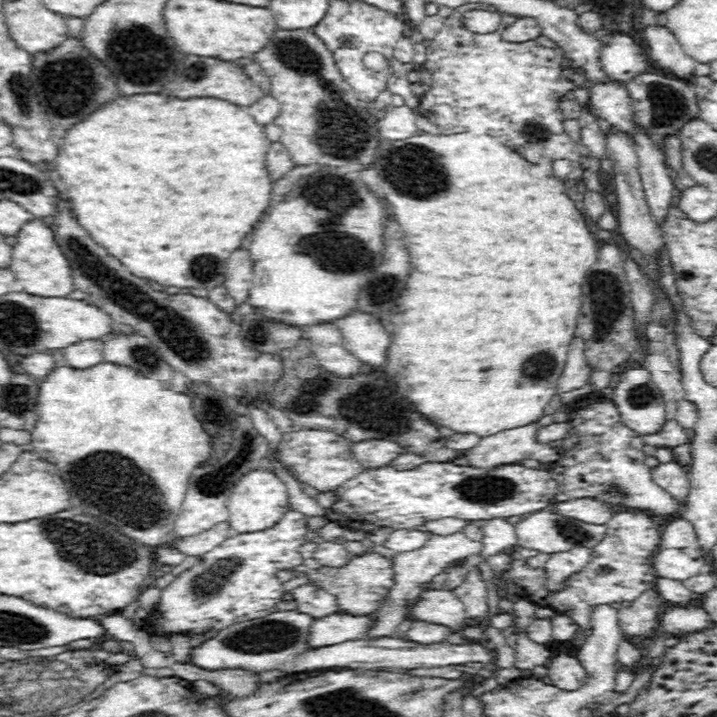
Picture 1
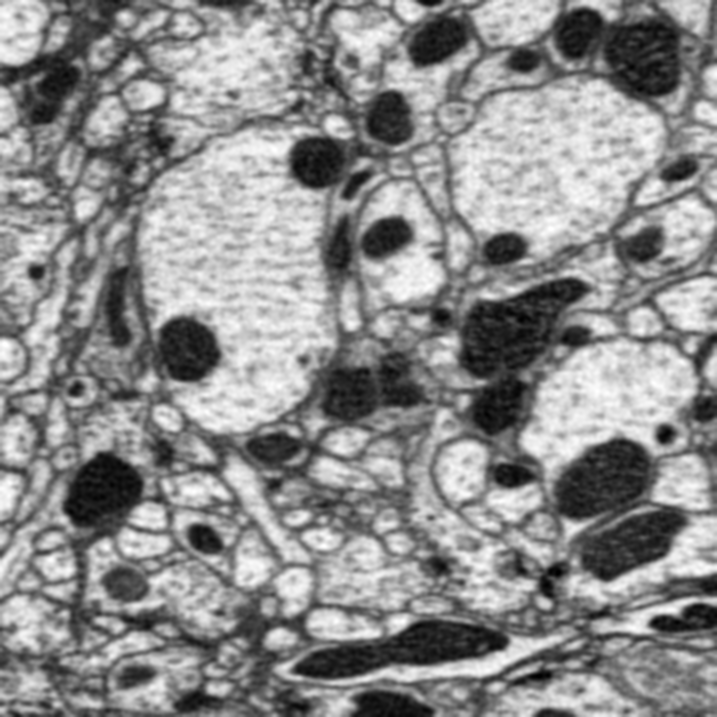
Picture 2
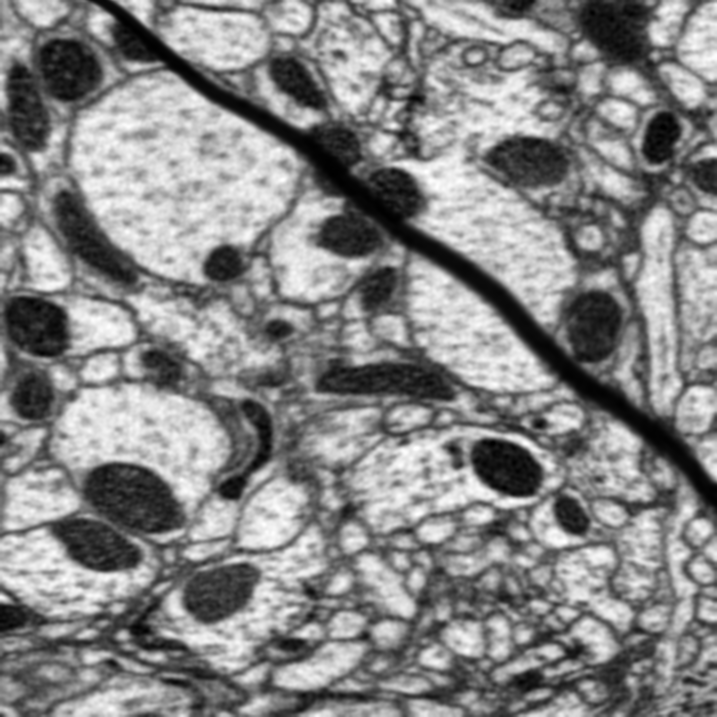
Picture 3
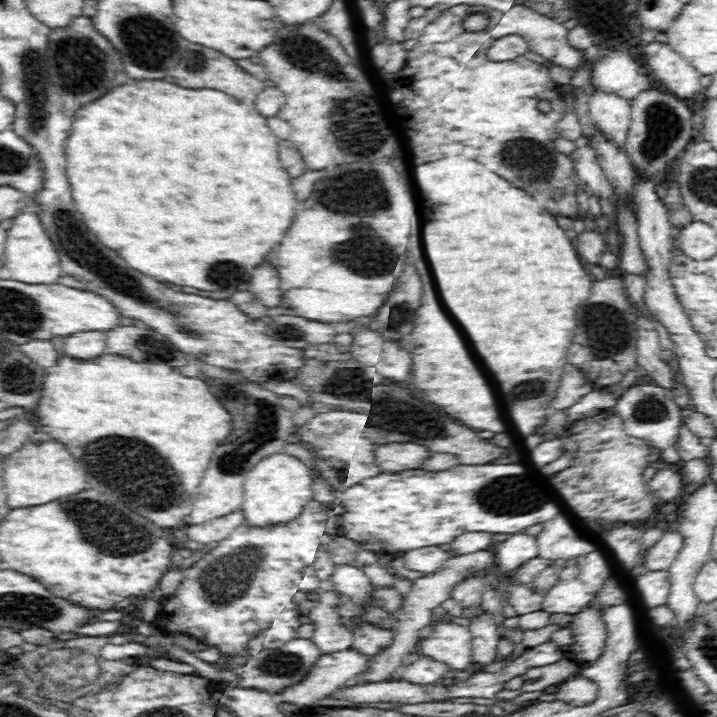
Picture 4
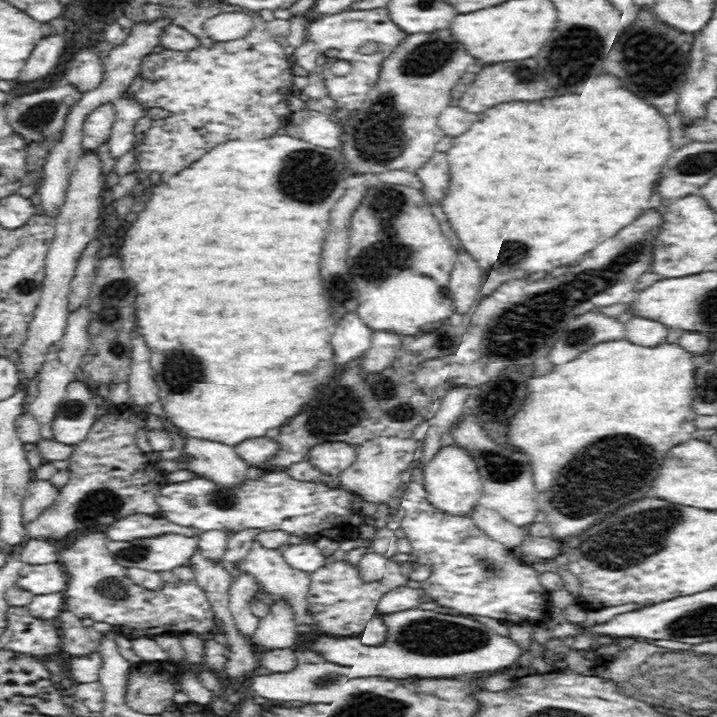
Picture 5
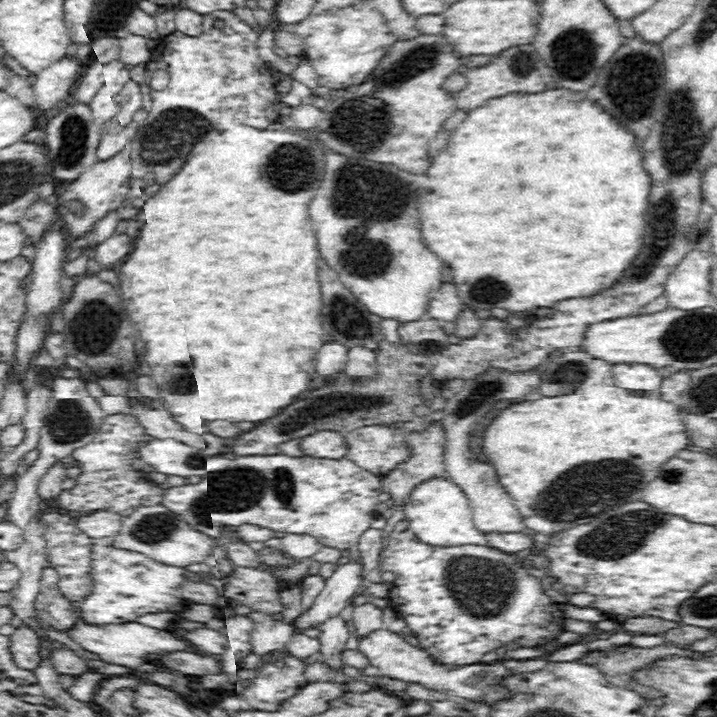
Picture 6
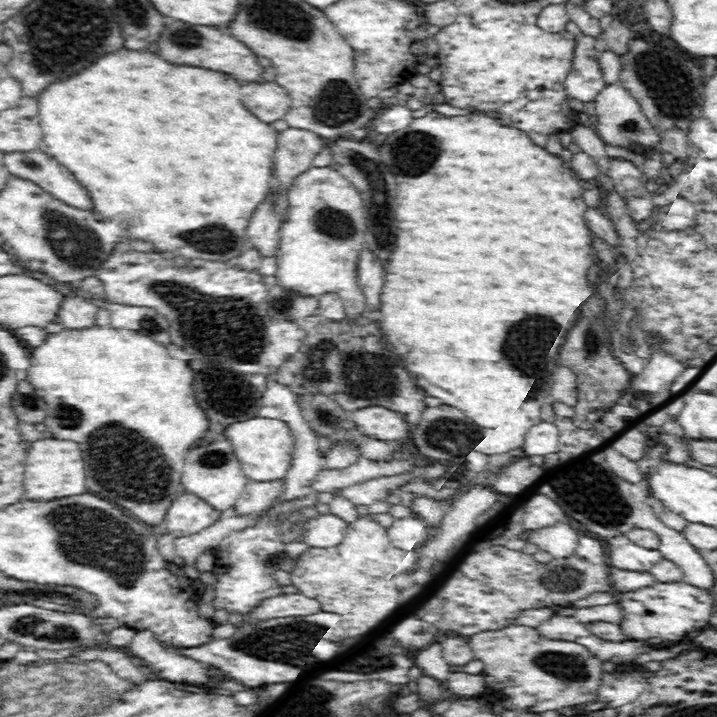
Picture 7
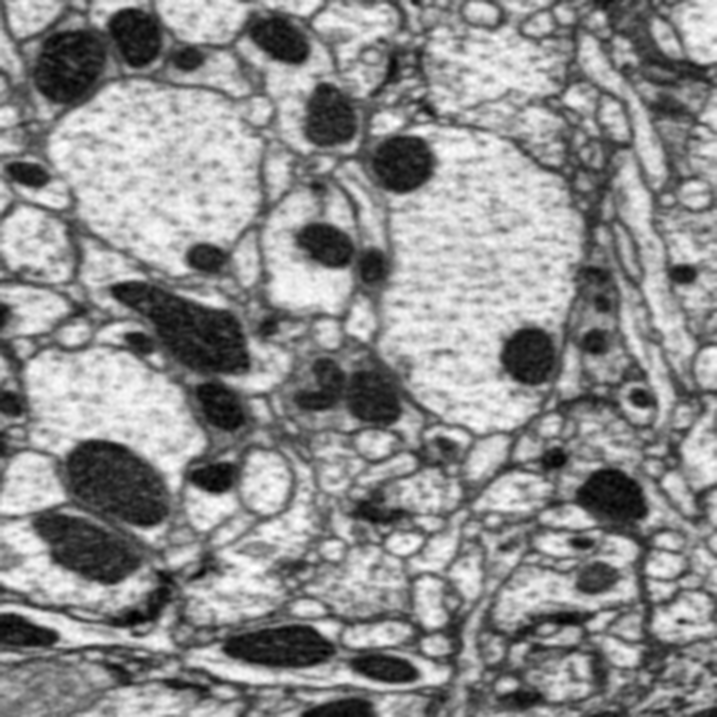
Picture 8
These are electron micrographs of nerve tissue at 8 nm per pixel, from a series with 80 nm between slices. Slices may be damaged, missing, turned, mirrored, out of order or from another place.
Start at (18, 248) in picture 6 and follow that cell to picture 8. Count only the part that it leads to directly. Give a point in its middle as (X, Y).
(693, 195)

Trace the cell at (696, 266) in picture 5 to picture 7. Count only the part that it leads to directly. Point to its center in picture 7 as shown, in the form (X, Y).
(65, 244)

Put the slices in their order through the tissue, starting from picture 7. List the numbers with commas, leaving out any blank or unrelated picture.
7, 2, 8, 5, 1, 4, 3, 6

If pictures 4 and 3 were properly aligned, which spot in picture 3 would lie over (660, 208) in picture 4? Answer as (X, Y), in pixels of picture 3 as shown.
(666, 192)

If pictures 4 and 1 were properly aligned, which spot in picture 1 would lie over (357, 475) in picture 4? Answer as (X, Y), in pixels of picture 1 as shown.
(342, 473)

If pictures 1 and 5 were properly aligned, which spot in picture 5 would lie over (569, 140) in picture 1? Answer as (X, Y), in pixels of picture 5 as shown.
(142, 152)

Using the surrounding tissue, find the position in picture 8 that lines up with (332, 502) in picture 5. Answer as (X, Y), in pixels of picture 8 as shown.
(379, 491)

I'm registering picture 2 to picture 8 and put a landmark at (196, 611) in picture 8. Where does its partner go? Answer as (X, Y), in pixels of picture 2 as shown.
(525, 606)

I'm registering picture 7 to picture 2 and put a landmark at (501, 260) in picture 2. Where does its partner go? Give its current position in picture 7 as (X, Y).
(221, 256)

